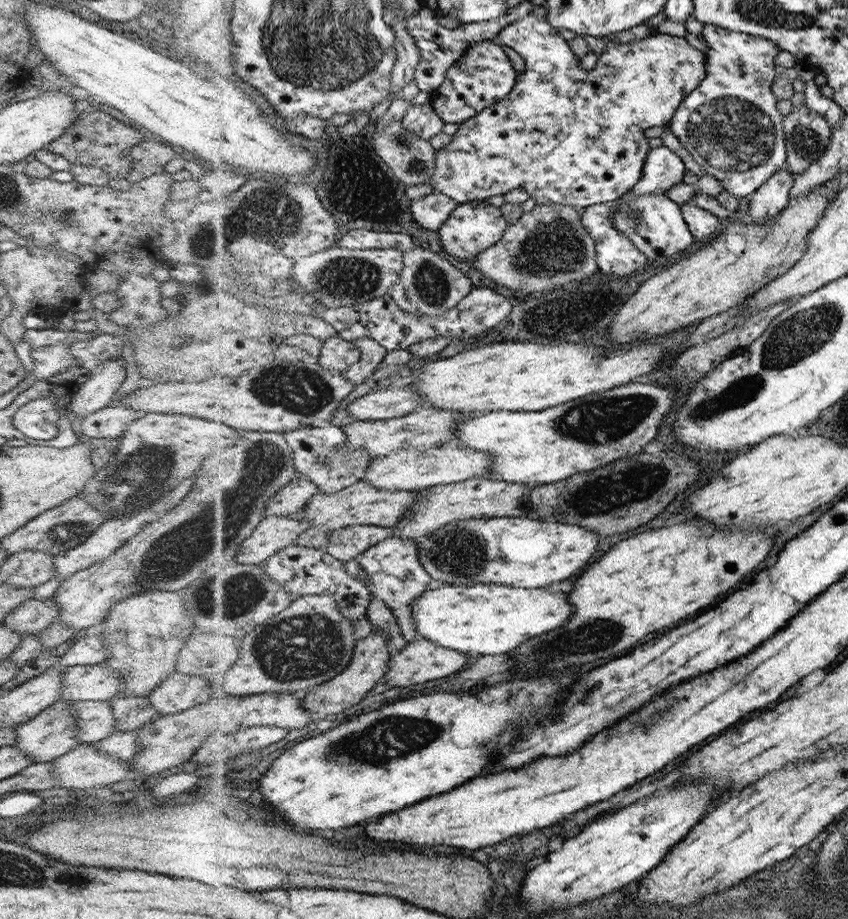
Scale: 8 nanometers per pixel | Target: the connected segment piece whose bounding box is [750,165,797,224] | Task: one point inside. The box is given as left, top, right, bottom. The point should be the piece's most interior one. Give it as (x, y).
(771, 199)

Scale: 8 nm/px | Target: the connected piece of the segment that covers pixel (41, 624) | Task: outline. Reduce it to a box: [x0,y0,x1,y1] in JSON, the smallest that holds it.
[2,598,58,636]

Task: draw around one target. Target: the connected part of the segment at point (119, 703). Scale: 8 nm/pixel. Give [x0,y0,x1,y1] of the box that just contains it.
[111,695,158,730]

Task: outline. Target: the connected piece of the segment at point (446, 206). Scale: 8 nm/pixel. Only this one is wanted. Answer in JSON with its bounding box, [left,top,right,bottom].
[413,192,459,232]

